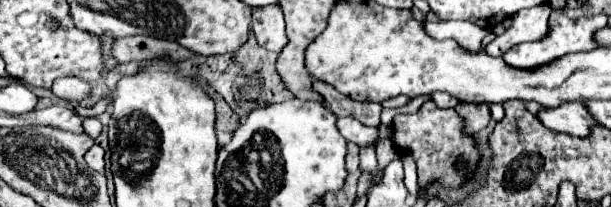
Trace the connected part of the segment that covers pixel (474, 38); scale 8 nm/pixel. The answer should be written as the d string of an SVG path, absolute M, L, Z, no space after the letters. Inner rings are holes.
M426 21L426 31L434 39L454 39L468 51L478 51L482 47L484 29L470 23L470 21Z

